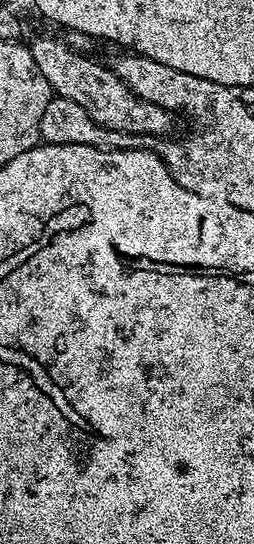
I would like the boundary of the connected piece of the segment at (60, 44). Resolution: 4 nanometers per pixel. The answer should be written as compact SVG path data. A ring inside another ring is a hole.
M37 37L28 44L35 65L41 70L54 94L60 98L74 101L83 109L93 123L112 131L121 131L135 137L153 135L166 136L171 127L172 112L154 102L143 101L116 74L110 66L101 65L89 55L72 49L66 40L53 37Z

